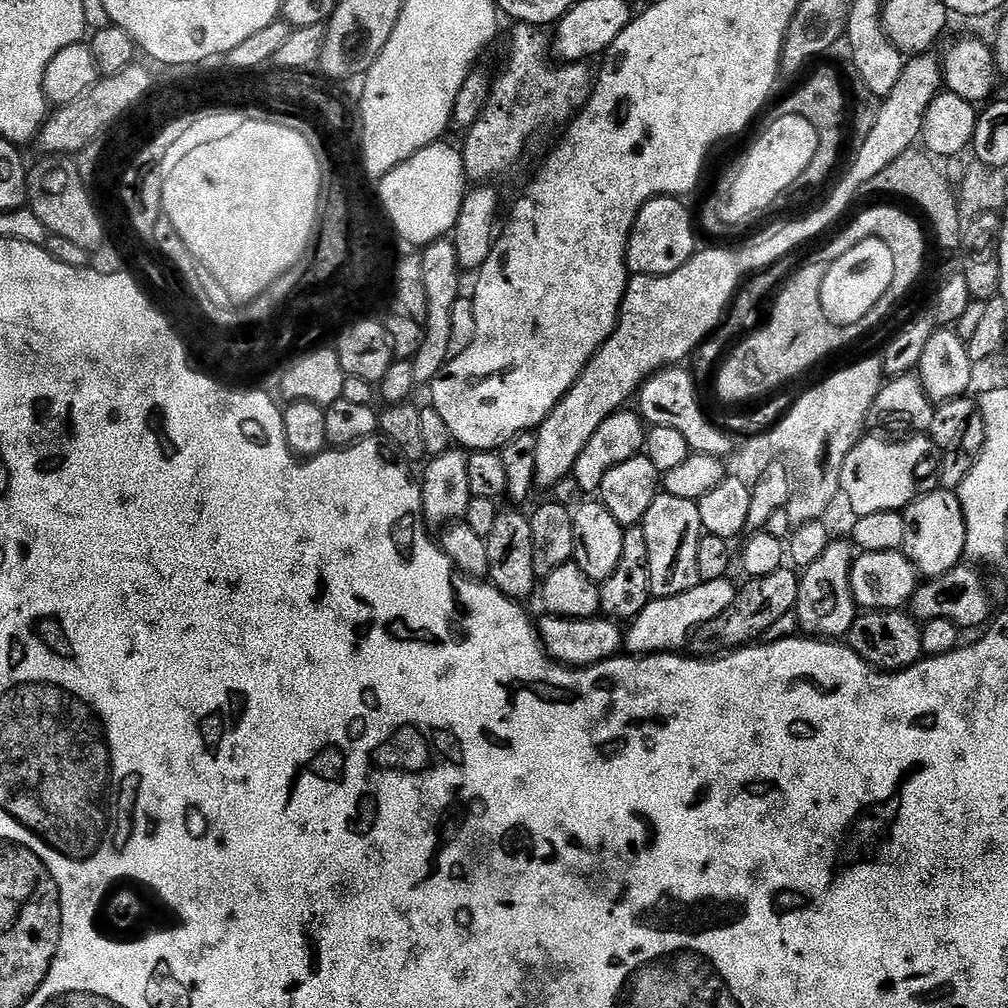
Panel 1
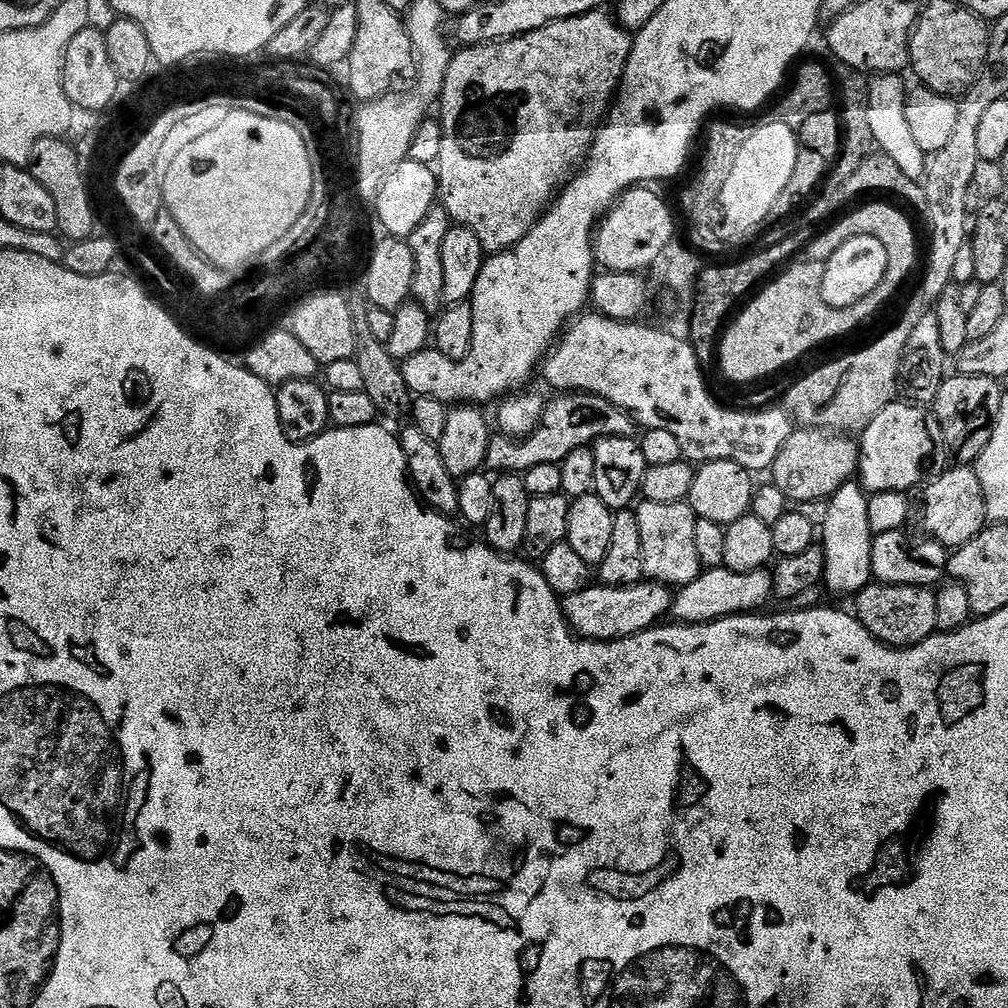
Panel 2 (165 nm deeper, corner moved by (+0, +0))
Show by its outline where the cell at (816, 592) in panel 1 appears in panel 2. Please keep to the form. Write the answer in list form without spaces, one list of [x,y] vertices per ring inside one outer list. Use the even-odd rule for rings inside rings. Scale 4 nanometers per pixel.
[[[849,482],[827,501],[829,513],[822,527],[822,547],[826,554],[826,570],[823,583],[840,596],[855,597],[867,584],[873,583],[872,541],[874,533],[870,526],[869,493],[859,483]]]

